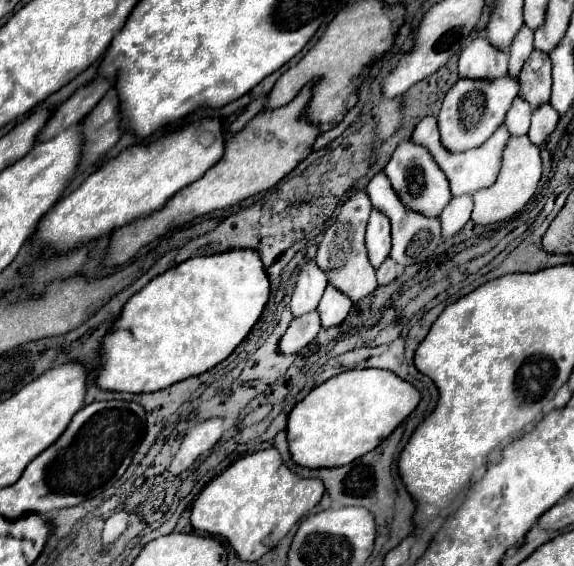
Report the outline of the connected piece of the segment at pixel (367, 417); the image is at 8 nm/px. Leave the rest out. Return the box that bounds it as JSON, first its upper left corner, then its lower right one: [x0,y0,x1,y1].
[287,369,421,467]

